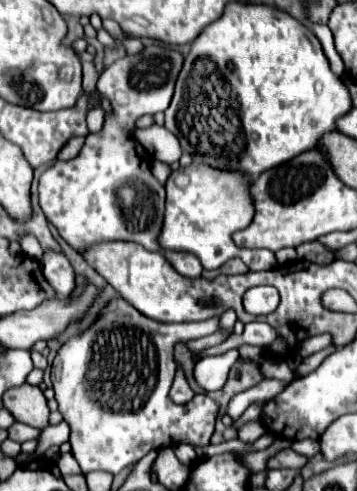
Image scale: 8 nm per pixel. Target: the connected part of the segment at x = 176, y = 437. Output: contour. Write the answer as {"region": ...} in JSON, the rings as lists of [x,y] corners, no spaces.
{"region":[[[122,296],[112,298],[108,306],[98,314],[94,324],[84,332],[72,336],[56,354],[52,364],[52,386],[58,400],[58,410],[70,424],[70,444],[72,456],[80,464],[82,472],[106,470],[110,474],[122,472],[126,466],[136,464],[150,450],[174,448],[178,444],[208,446],[212,428],[218,414],[218,404],[206,394],[196,394],[188,404],[178,406],[170,402],[168,392],[176,372],[174,346],[182,340],[192,340],[200,336],[214,334],[218,330],[218,318],[192,322],[192,324],[162,324],[144,318],[128,300]]]}

